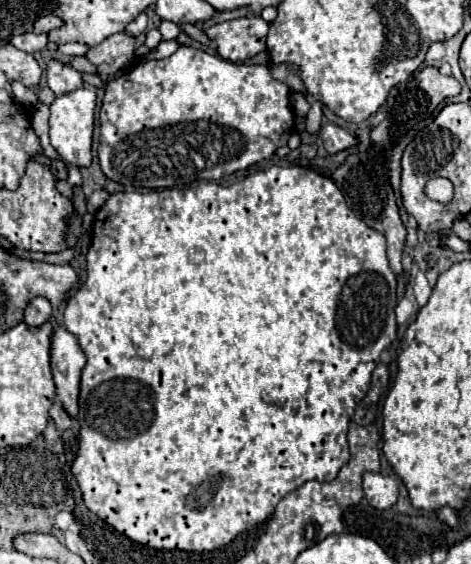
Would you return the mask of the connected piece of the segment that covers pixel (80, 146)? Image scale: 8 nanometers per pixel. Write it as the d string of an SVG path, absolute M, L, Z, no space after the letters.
M79 87L67 95L61 95L51 105L49 117L49 135L51 145L59 153L59 157L73 167L89 167L91 165L91 137L93 137L93 121L95 121L95 89Z

